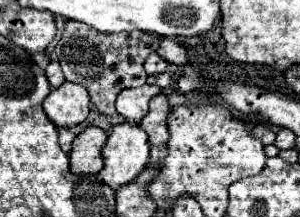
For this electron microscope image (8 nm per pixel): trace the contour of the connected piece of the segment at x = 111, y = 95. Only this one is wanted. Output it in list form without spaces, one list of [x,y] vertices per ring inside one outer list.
[[[69,20],[65,24],[63,36],[55,46],[57,60],[63,68],[63,74],[69,82],[81,84],[89,90],[91,102],[97,106],[101,114],[115,116],[117,110],[113,106],[117,94],[125,88],[143,86],[147,80],[147,72],[143,70],[143,62],[149,54],[153,54],[159,46],[159,38],[155,34],[133,32],[133,34],[101,34],[83,22]]]

